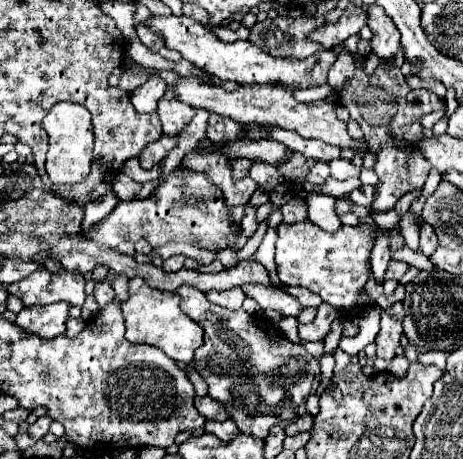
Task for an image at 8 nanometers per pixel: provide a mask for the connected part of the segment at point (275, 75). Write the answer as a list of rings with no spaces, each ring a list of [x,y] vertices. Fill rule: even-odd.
[[[166,16],[166,18],[148,18],[148,26],[154,32],[166,38],[166,46],[178,50],[184,60],[192,62],[194,66],[218,76],[220,80],[232,80],[240,86],[254,86],[254,84],[268,84],[268,86],[286,86],[292,90],[302,88],[318,88],[328,84],[328,70],[336,60],[332,50],[322,50],[322,54],[314,54],[314,58],[306,58],[306,62],[298,62],[296,58],[274,58],[262,52],[252,42],[224,42],[220,40],[210,28],[202,26],[200,22],[188,16]]]

